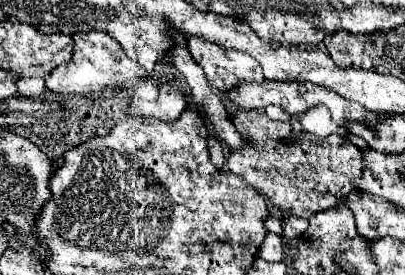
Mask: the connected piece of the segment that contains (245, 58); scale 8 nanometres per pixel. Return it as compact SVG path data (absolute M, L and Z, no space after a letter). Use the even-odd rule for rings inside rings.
M189 39L187 49L203 67L213 89L229 91L243 82L265 81L259 63L243 52L217 47L205 39Z

